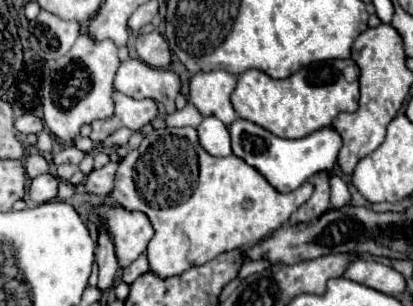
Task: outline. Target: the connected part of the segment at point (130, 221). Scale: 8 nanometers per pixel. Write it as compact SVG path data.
M95 205L91 213L101 217L101 225L113 237L115 255L121 267L129 267L147 249L155 233L151 221L141 211L129 211L121 205Z

